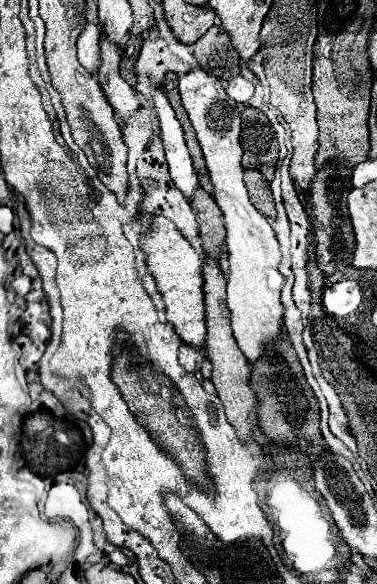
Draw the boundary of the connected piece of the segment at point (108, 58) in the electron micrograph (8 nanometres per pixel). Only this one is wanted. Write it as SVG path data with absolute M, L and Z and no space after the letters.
M102 34L100 46L102 46L102 66L98 72L98 82L110 106L114 108L114 114L122 120L132 112L136 112L140 104L134 96L134 88L120 76L120 70L118 70L120 56L122 56L120 46L116 46L116 42L112 42L106 34Z

